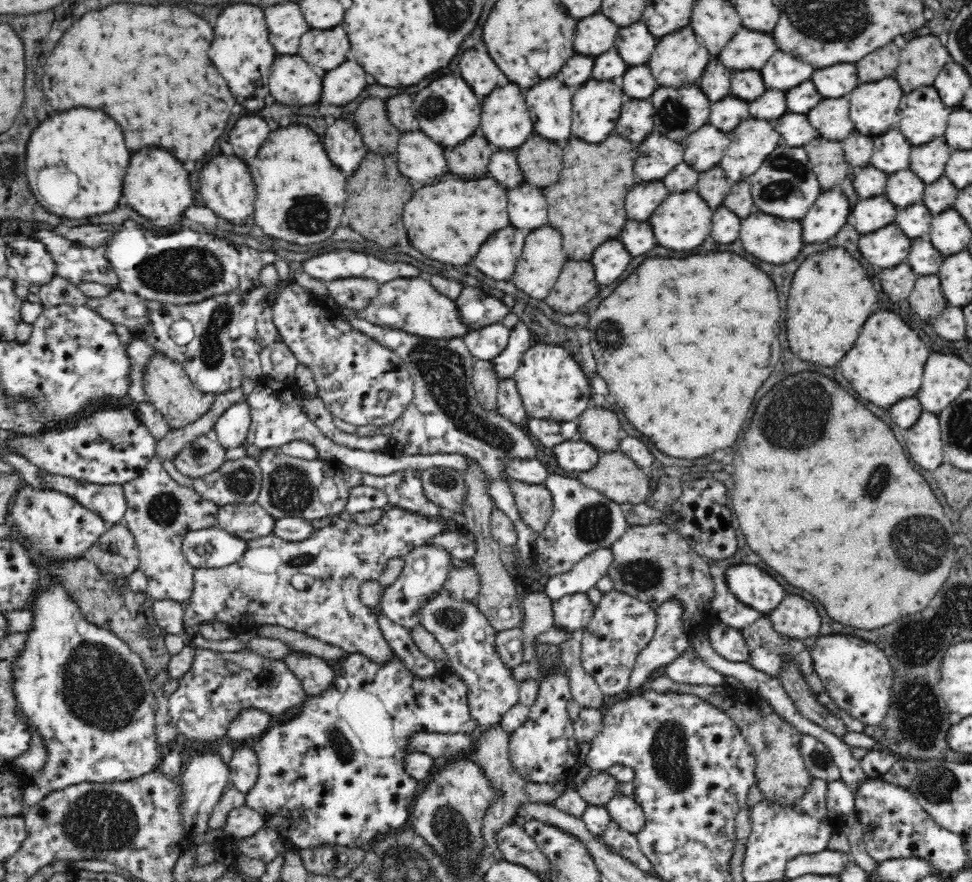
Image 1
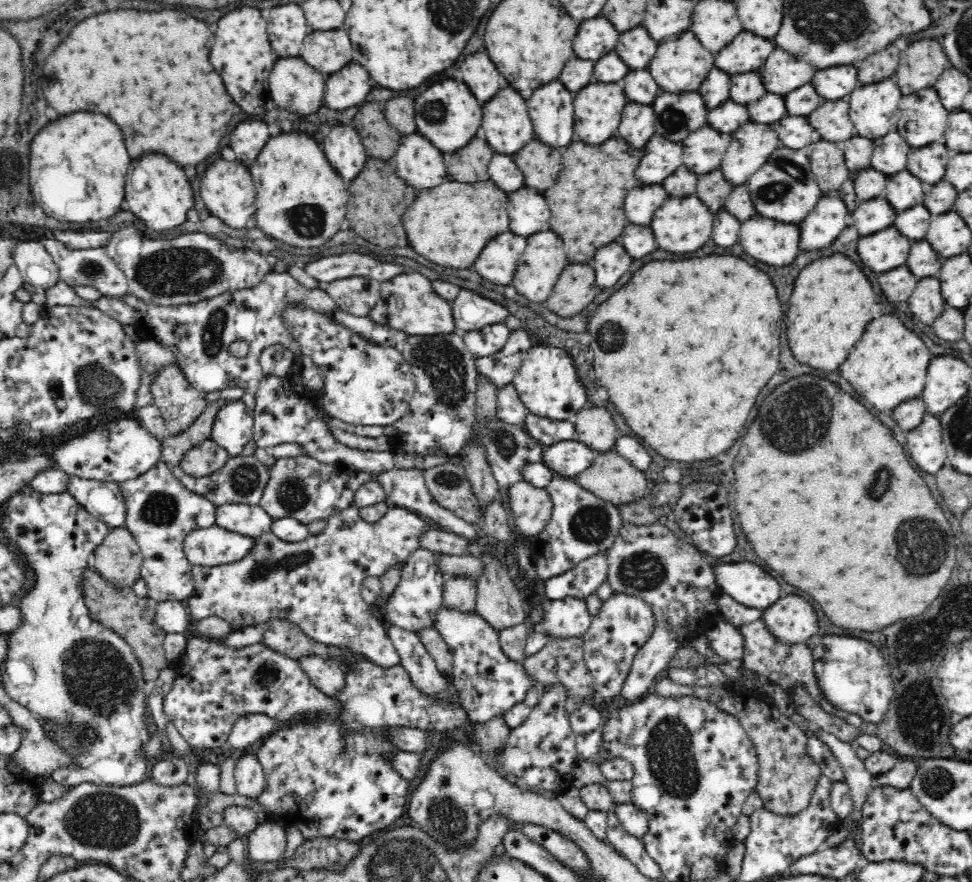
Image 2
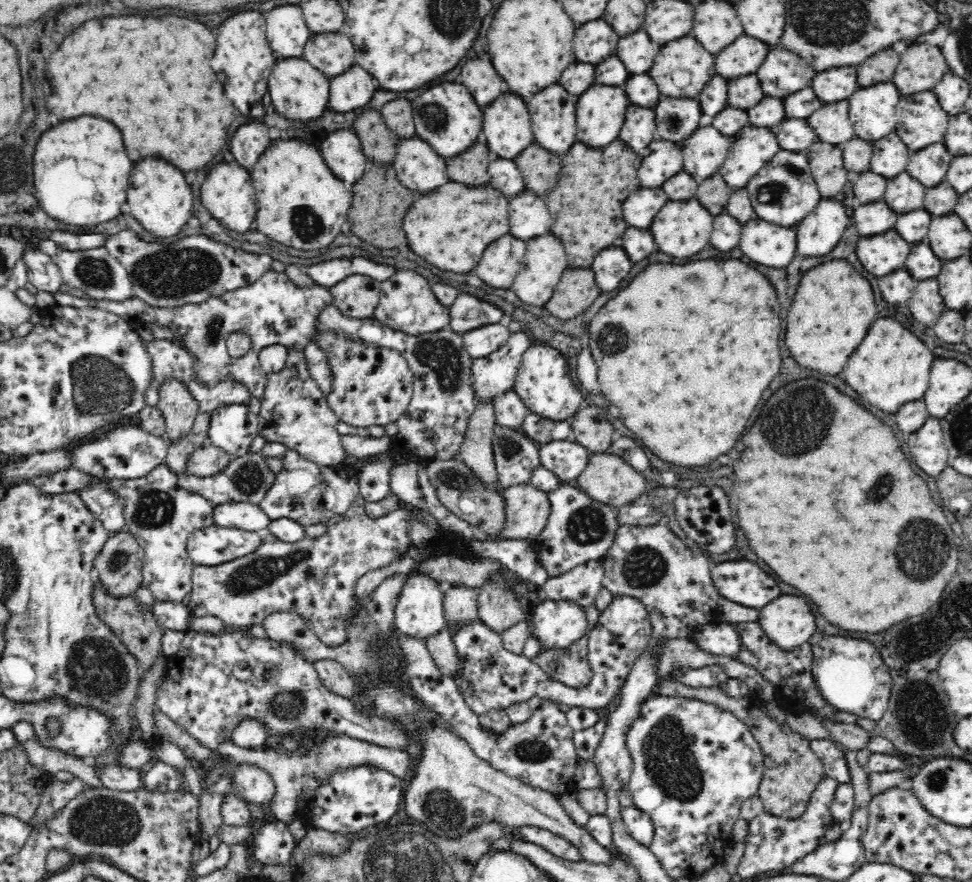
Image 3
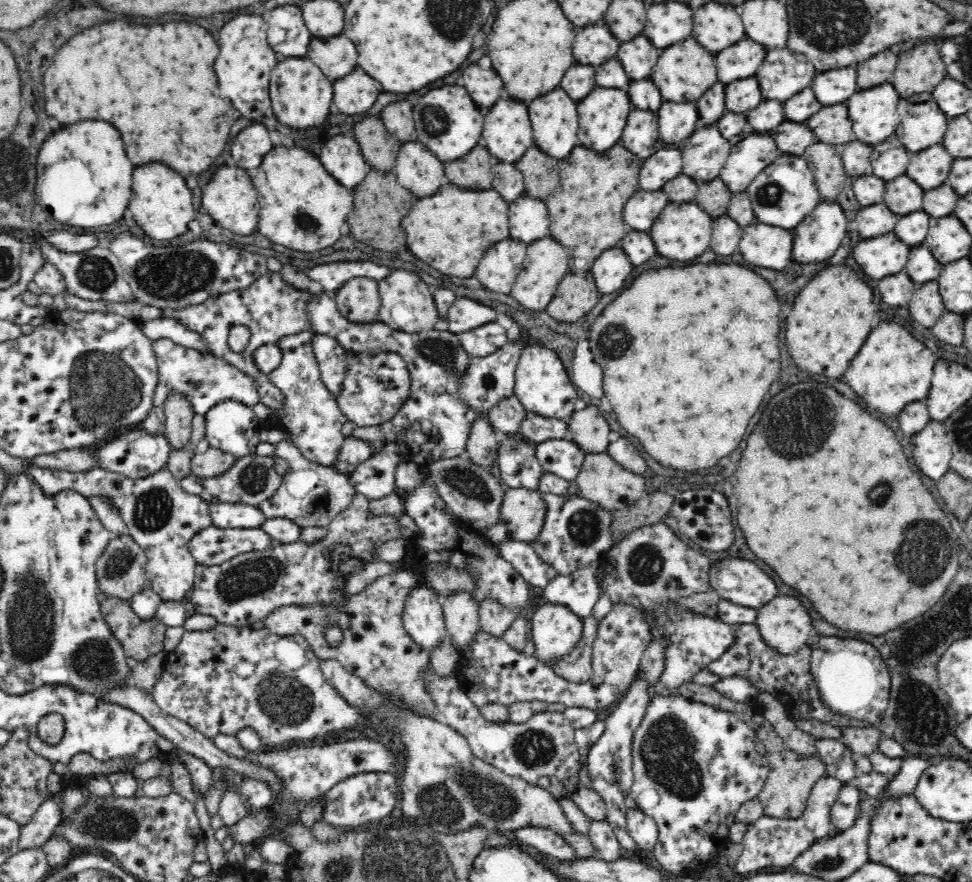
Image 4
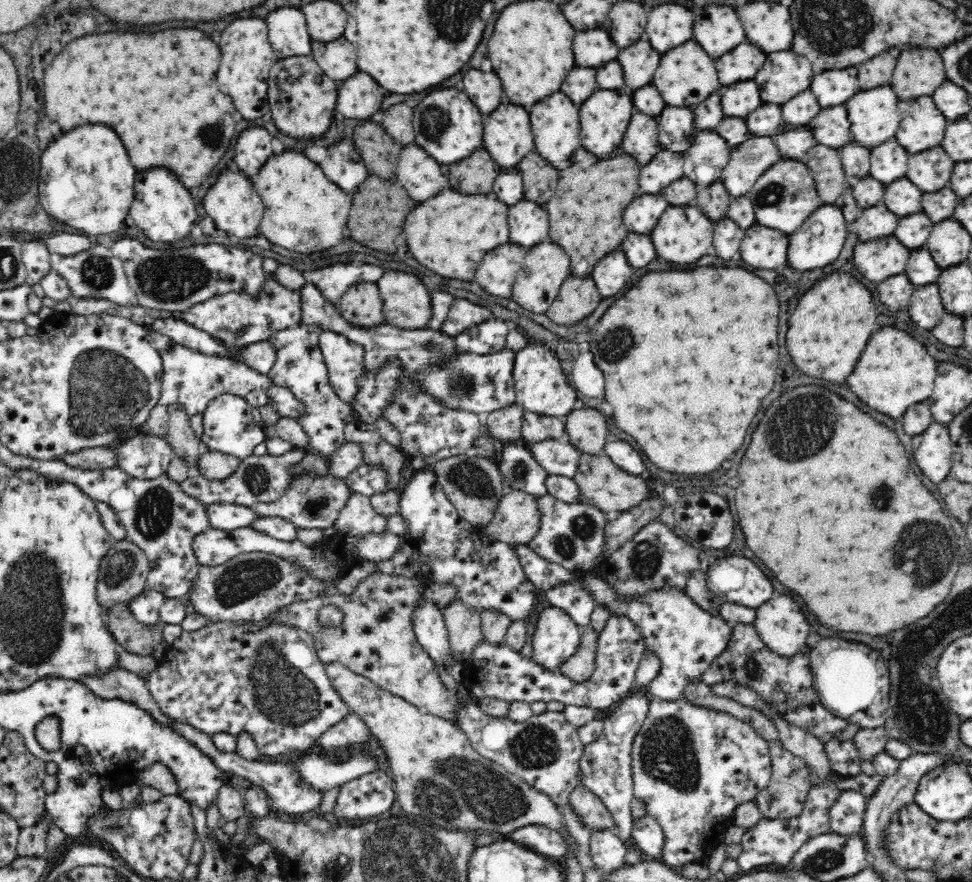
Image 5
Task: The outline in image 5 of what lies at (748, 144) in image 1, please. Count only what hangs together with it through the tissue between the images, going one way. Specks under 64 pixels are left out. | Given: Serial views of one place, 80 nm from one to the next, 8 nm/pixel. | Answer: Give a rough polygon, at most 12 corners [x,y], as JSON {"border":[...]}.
{"border":[[768,136],[736,146],[721,180],[733,197],[782,158]]}

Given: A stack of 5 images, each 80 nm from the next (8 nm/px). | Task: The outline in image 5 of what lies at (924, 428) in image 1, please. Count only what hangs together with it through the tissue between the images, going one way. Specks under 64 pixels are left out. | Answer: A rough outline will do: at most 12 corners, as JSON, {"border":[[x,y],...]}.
{"border":[[933,421],[912,438],[916,464],[938,484],[950,475],[952,441]]}

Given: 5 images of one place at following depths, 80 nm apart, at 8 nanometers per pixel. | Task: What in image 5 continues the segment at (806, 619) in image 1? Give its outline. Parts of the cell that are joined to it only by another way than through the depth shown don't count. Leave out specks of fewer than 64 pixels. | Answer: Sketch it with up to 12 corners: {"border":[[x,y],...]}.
{"border":[[794,598],[756,610],[754,627],[779,656],[794,656],[810,624]]}

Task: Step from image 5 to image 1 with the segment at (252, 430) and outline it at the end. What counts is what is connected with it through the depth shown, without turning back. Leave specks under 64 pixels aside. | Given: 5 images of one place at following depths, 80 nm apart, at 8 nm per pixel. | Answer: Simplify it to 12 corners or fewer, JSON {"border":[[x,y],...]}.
{"border":[[244,401],[226,409],[212,436],[226,448],[240,446],[250,426]]}

